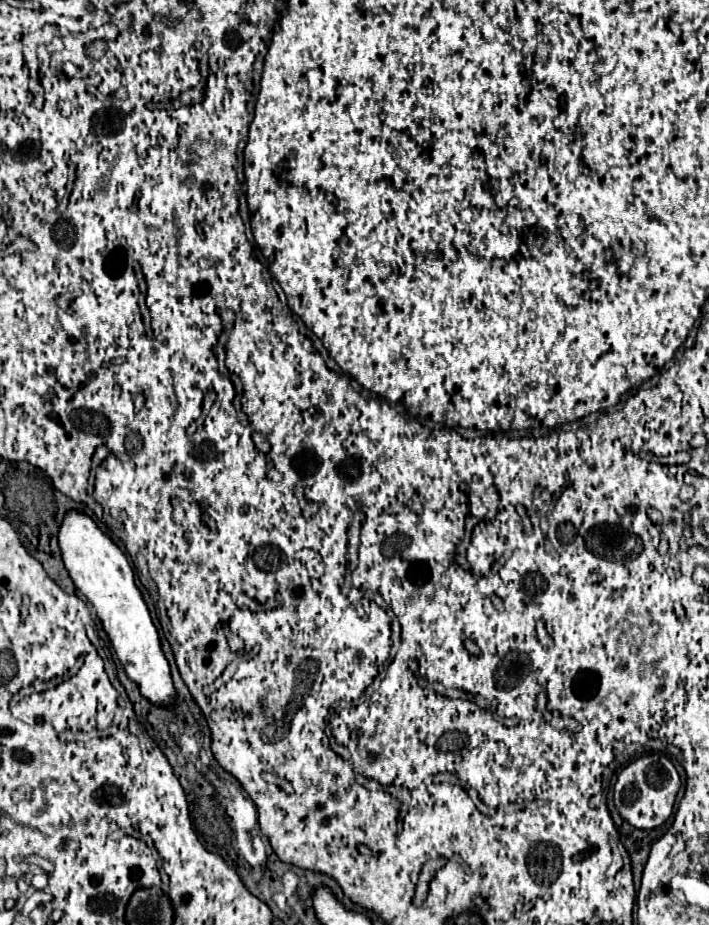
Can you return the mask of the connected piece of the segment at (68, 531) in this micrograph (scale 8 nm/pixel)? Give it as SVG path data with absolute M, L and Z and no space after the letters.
M73 508L65 514L61 526L59 526L59 548L61 548L61 554L63 554L63 562L65 562L65 568L69 570L69 576L71 580L75 582L77 590L81 592L81 596L87 598L87 602L93 606L93 610L97 612L101 624L103 624L103 630L107 632L111 644L113 644L113 650L117 654L117 658L121 660L127 676L139 684L141 688L141 694L151 702L151 704L157 704L157 706L173 706L173 700L175 700L175 688L173 688L173 682L171 682L171 674L169 674L169 662L167 658L163 656L163 650L161 650L161 642L159 642L159 632L155 628L155 624L151 622L151 616L149 616L149 610L147 610L147 604L141 596L141 592L137 590L135 586L135 576L133 576L133 568L129 566L129 560L127 556L121 552L121 548L95 524L95 520L91 516L87 516L85 512Z

